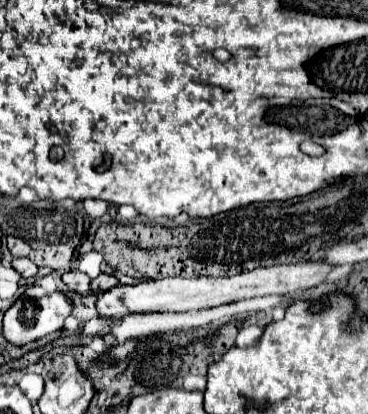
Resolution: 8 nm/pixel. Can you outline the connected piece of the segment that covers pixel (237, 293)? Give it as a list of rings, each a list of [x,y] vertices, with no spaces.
[[[304,261],[298,265],[274,265],[274,267],[260,267],[246,273],[238,273],[234,277],[164,277],[154,281],[144,281],[138,285],[118,285],[102,295],[98,295],[96,309],[100,317],[110,319],[122,319],[130,313],[182,313],[182,311],[194,311],[194,309],[210,309],[218,307],[222,303],[234,303],[242,299],[250,299],[256,295],[270,295],[278,293],[284,295],[288,291],[306,289],[320,285],[322,279],[328,275],[332,267],[326,261]]]

